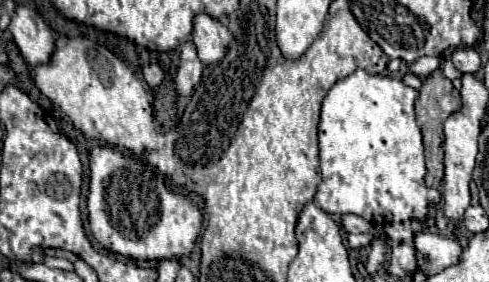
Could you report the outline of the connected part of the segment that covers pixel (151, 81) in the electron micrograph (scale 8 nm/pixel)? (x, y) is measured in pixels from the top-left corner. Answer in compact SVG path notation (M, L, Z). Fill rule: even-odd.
M157 63L147 65L147 67L141 69L141 77L143 77L143 81L145 81L149 87L157 87L157 85L163 81L163 69L161 69Z

